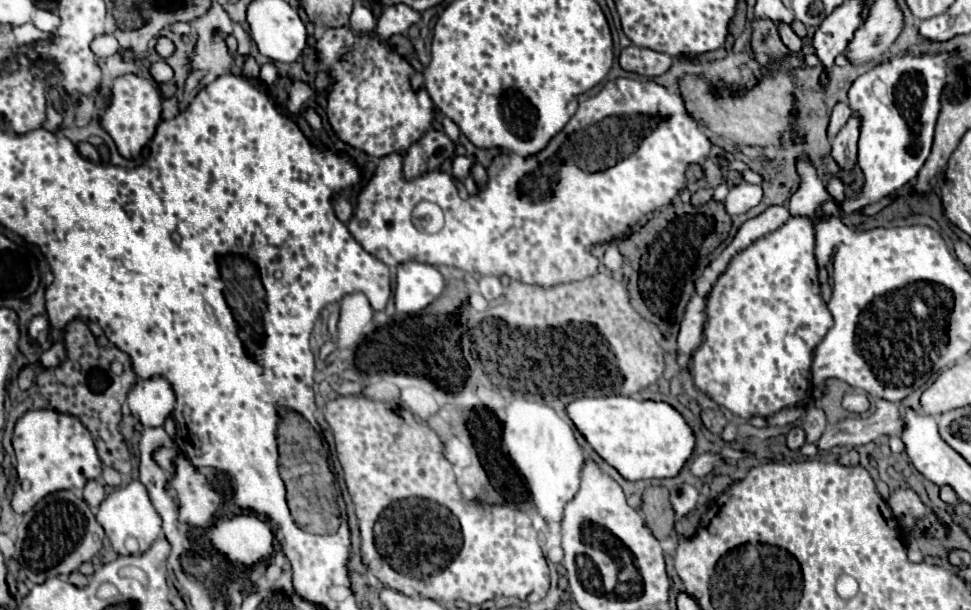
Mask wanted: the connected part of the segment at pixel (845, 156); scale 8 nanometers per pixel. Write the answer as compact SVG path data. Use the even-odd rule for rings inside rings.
M850 116L846 126L838 132L838 136L832 140L832 158L834 162L850 172L856 168L856 154L858 154L858 136L860 136L860 120L856 116Z

